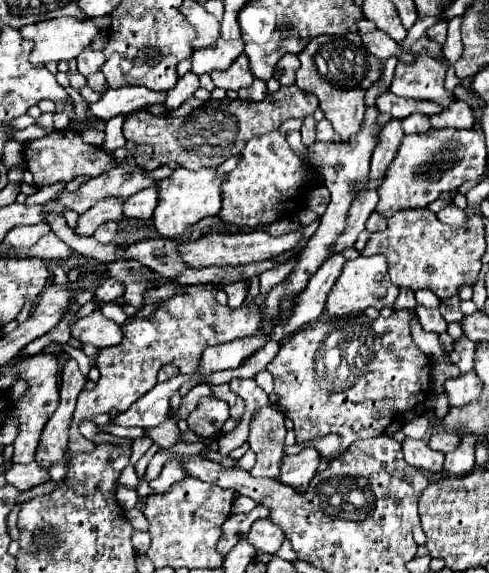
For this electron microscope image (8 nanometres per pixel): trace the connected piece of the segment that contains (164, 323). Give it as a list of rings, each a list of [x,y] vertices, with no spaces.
[[[198,284],[198,286],[186,286],[182,292],[174,294],[172,298],[158,304],[156,312],[144,318],[130,318],[126,320],[122,328],[122,342],[116,346],[102,348],[96,360],[96,366],[100,370],[100,380],[92,392],[80,392],[78,406],[74,412],[74,424],[70,426],[70,442],[68,442],[68,454],[70,452],[92,452],[94,442],[84,438],[78,430],[78,424],[82,420],[92,420],[92,416],[110,412],[112,408],[124,412],[144,396],[150,388],[156,384],[156,374],[164,364],[178,366],[184,374],[190,374],[198,368],[202,360],[202,352],[210,346],[224,344],[236,338],[252,336],[262,322],[260,306],[258,304],[242,304],[236,310],[230,310],[228,306],[222,306],[216,302],[218,294],[216,284]]]

